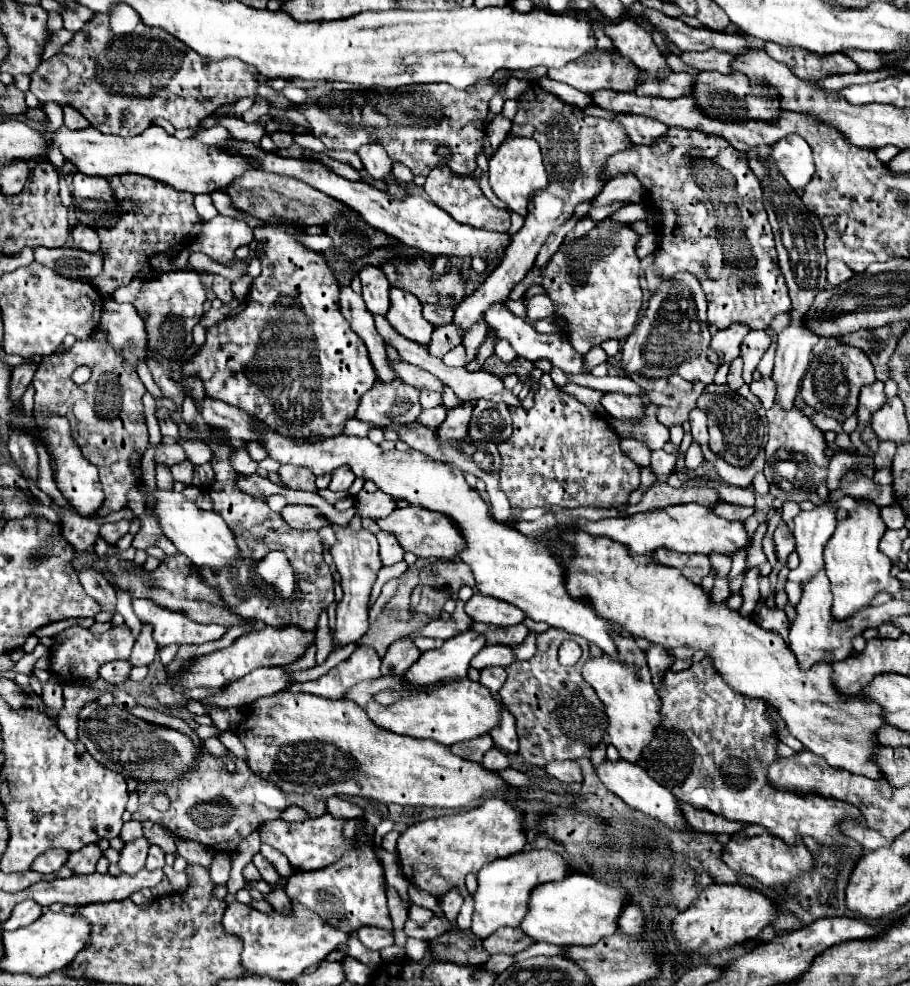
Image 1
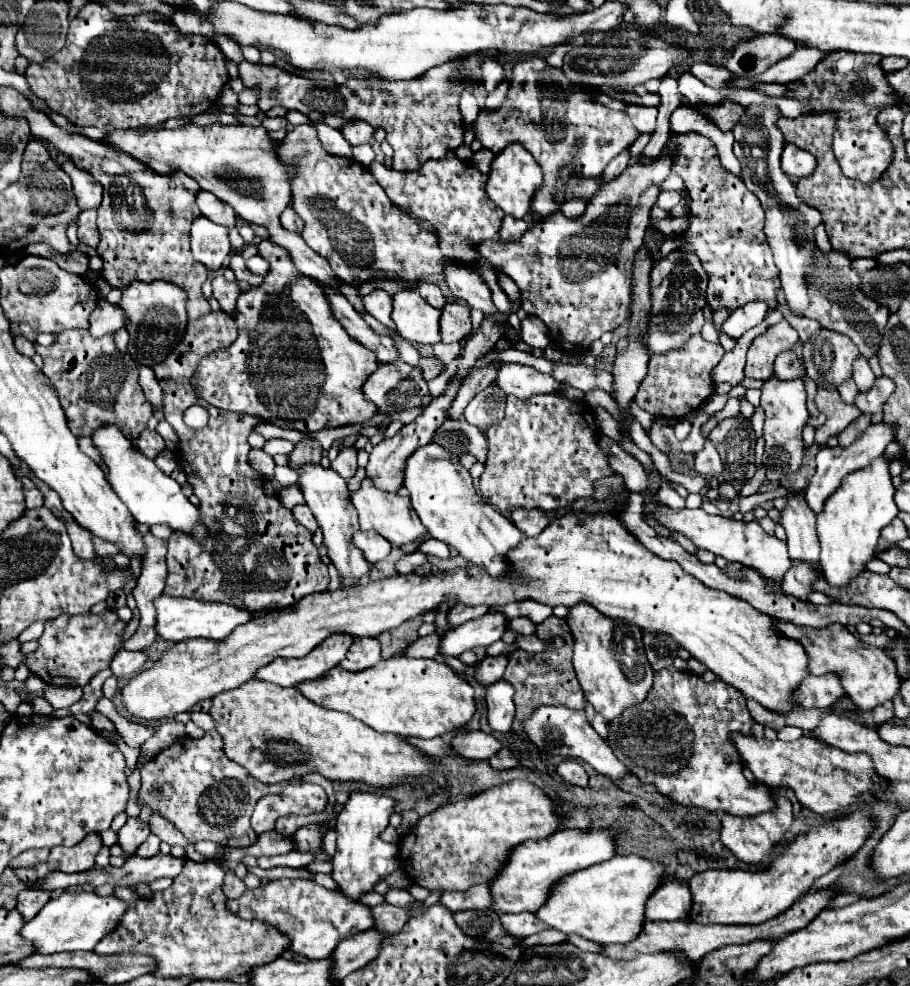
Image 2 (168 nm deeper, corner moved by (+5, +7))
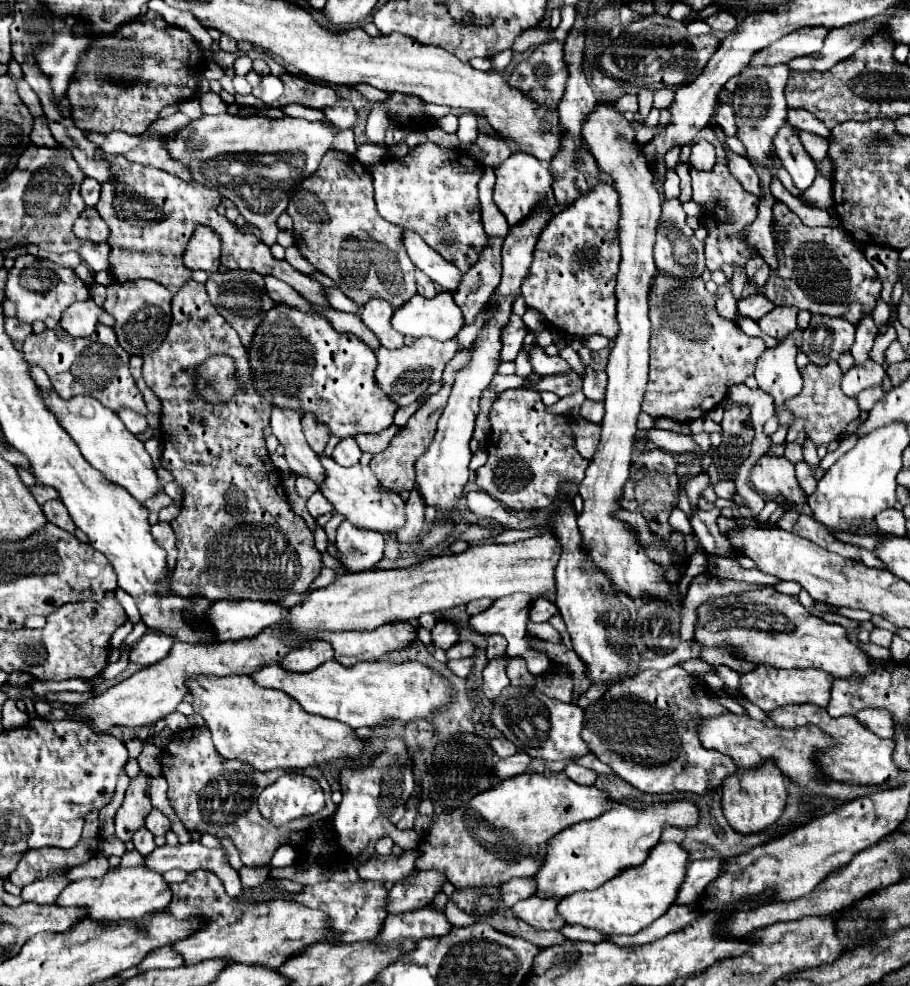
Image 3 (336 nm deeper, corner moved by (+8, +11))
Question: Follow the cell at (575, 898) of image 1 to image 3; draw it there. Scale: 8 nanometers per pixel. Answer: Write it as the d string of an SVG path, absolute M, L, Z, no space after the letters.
M657 843L643 867L623 871L623 875L615 875L611 883L603 883L603 887L597 887L595 891L579 891L561 899L557 911L569 925L583 925L603 935L635 935L673 905L685 877L685 867L687 851L679 843Z

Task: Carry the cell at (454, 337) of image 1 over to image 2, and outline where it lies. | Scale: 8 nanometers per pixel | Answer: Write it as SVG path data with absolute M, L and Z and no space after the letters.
M458 303L444 305L444 313L442 313L442 343L462 341L470 333L470 329L472 329L470 311L472 311L470 305L458 305Z

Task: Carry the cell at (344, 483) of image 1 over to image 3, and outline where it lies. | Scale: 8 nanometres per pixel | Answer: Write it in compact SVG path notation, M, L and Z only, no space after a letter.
M353 437L351 439L341 439L331 457L333 457L333 461L337 461L343 467L351 467L351 465L359 463L361 449L359 449L359 445L355 443Z

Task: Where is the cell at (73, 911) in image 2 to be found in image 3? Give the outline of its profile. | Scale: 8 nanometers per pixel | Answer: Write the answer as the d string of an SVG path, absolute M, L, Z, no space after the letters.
M115 867L109 869L101 879L81 879L69 883L55 905L59 907L81 907L87 911L89 919L95 921L125 921L125 919L141 919L145 913L165 909L171 901L169 883L163 877L147 867Z

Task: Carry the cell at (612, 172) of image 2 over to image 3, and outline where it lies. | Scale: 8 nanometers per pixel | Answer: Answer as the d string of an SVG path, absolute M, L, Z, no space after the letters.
M639 125L636 129L636 138L639 140L637 141L637 145L642 146L643 144L641 142L643 142L644 144L648 143L661 133L662 131L655 127L647 128L643 127L643 125Z

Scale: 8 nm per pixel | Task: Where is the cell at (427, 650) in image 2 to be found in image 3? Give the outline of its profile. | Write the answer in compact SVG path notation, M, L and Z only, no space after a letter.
M439 621L431 629L431 637L433 637L433 647L449 649L457 643L457 627L451 621Z

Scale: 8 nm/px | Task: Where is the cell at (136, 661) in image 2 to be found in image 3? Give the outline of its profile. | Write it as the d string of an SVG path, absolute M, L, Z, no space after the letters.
M147 633L147 635L143 635L141 641L137 641L133 645L129 659L133 663L139 663L141 667L147 667L147 665L153 665L153 663L161 661L163 655L169 653L171 645L173 645L173 639L169 635Z

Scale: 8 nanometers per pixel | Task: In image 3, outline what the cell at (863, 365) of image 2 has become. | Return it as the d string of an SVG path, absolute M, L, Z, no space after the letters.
M863 317L857 325L857 335L855 335L855 343L851 347L851 355L855 359L855 363L863 365L869 359L869 351L873 347L873 341L877 337L877 327L873 323L871 317Z

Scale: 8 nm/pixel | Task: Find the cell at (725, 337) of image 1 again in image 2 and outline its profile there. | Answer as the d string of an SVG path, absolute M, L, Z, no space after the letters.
M746 303L744 307L738 307L730 313L730 317L722 325L722 331L728 333L730 337L738 339L748 329L762 323L766 315L768 315L768 305L766 303Z

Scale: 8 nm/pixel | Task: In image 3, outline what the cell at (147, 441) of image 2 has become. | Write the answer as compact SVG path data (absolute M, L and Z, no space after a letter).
M121 409L121 411L119 411L119 417L121 417L121 421L125 423L125 427L127 427L133 435L139 435L139 433L143 433L143 431L149 427L147 421L145 421L145 417L141 417L141 415L137 415L137 413L129 411L129 409Z

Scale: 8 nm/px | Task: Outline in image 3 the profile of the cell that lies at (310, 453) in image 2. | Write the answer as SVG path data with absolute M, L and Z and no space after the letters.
M303 417L303 433L305 433L305 439L307 439L307 443L309 443L309 447L317 453L317 455L321 455L323 453L323 449L325 449L325 445L327 445L327 441L329 441L329 431L327 431L327 427L323 427L323 425L319 425L317 421L315 421L315 417Z

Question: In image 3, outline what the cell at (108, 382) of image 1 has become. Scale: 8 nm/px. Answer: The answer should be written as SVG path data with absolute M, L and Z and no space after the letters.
M97 325L91 337L71 337L63 329L45 329L41 335L29 335L23 343L23 355L31 365L39 365L51 379L55 391L63 399L75 395L91 395L111 411L131 409L147 415L143 395L129 373L129 353L117 343L115 331L107 325Z

